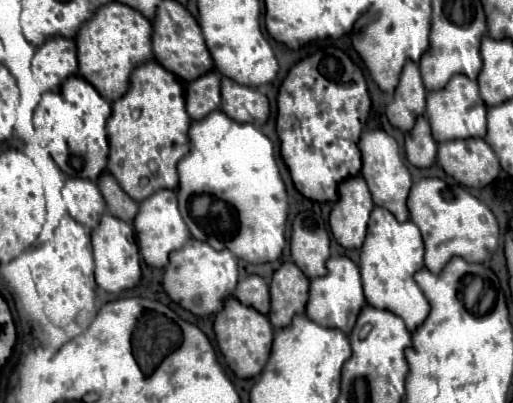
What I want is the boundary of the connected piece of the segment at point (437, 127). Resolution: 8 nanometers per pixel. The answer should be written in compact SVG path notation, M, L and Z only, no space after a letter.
M455 74L445 88L433 90L427 94L427 108L425 118L431 124L433 138L437 142L457 140L457 138L483 138L487 132L485 120L485 102L479 96L479 86L475 80L469 80L465 74Z

